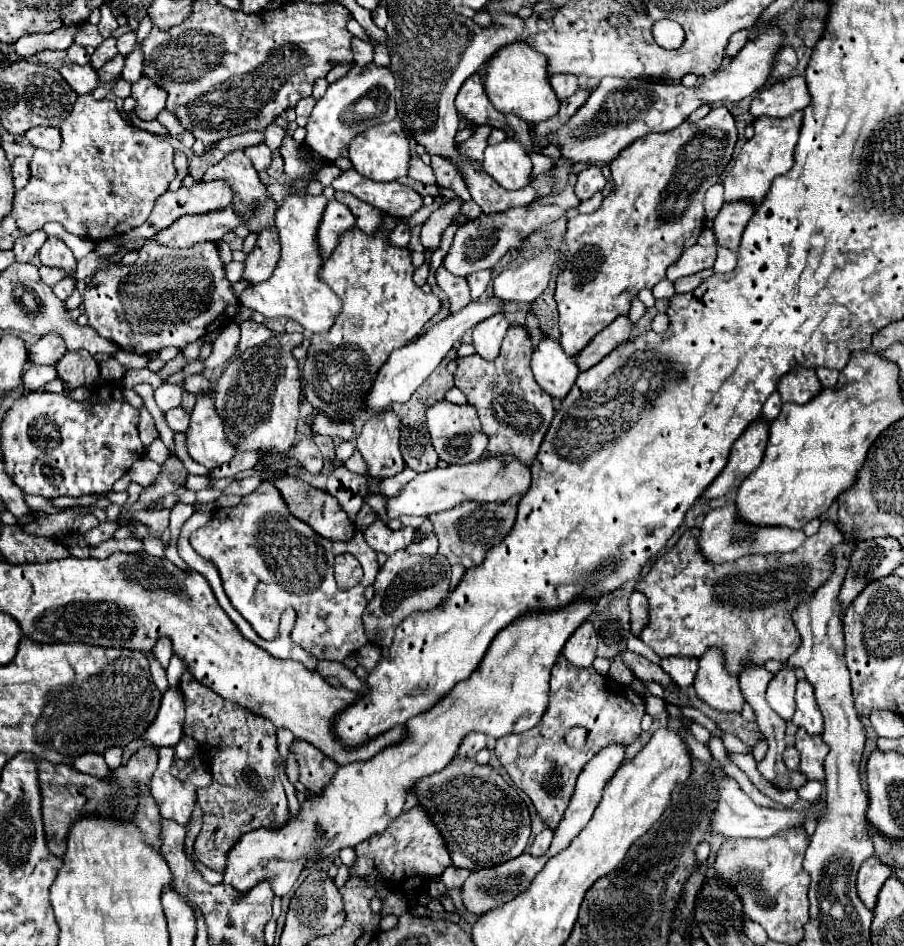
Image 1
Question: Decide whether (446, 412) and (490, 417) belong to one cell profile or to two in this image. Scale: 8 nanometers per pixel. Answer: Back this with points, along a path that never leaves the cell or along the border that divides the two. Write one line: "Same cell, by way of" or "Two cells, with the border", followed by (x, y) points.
Two cells, with the border (468, 402), (469, 405), (472, 405), (477, 410), (483, 431), (488, 437), (487, 450), (481, 455), (480, 460)

